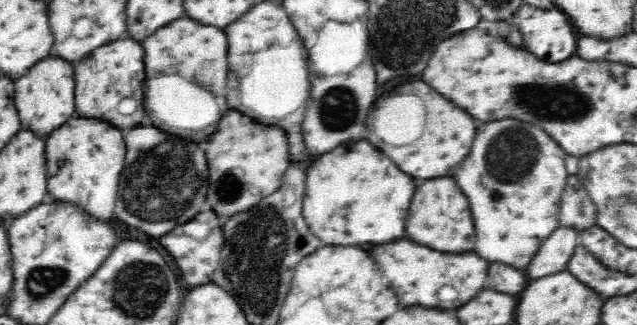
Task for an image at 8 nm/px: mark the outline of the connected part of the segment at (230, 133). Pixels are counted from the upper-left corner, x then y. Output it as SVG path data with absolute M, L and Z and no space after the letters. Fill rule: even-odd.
M229 110L223 116L217 132L209 136L205 150L207 150L207 164L211 170L211 204L213 204L211 208L223 219L247 210L247 207L251 207L256 200L265 198L272 191L277 190L283 178L283 172L291 164L290 142L286 130L274 124L261 124L258 120L253 120L237 110Z

